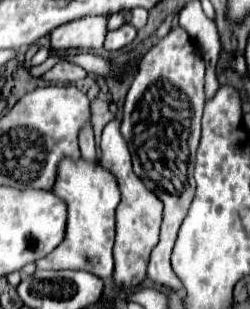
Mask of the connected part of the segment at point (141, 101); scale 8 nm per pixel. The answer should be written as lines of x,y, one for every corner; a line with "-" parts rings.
181,26
171,28
171,32
165,36
165,40
159,40
149,54
143,56
139,70
135,74
135,80
127,92
127,100
123,106
123,120
121,120
121,134
125,142
129,144
129,152
133,156
133,170
135,174
145,182
145,186
165,204
163,212
163,224
161,224
161,240
151,252
147,276
167,288
181,290
181,280
171,268
171,250
179,232
179,226
183,218
187,216
187,210
191,206
191,200
195,196
195,178
193,178
193,162
195,162
195,150
201,140
201,116
205,106
205,62
201,56
195,54
195,42
183,30

